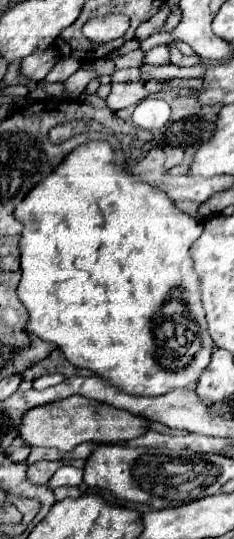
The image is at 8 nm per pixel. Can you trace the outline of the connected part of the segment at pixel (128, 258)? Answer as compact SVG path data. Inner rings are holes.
M87 142L73 150L59 166L57 170L51 172L29 196L17 206L17 218L25 224L23 234L21 234L21 272L23 278L19 282L17 294L19 300L25 304L29 312L29 322L27 330L39 336L41 340L47 340L55 344L65 358L77 366L77 368L87 368L97 372L103 380L109 380L111 386L133 394L133 396L159 396L167 394L175 388L187 388L189 384L197 384L201 372L207 368L211 360L211 336L207 332L207 322L205 322L205 310L201 304L201 294L199 294L199 284L197 284L197 274L193 272L193 260L189 256L191 244L201 236L201 222L197 218L191 218L189 214L181 212L175 208L175 204L165 196L165 192L157 192L157 188L149 188L149 184L141 184L135 176L129 176L125 168L119 168L113 164L115 154L113 148L107 142ZM183 286L183 294L175 294L179 300L179 310L175 314L161 314L163 306L167 306L173 300L173 290Z

